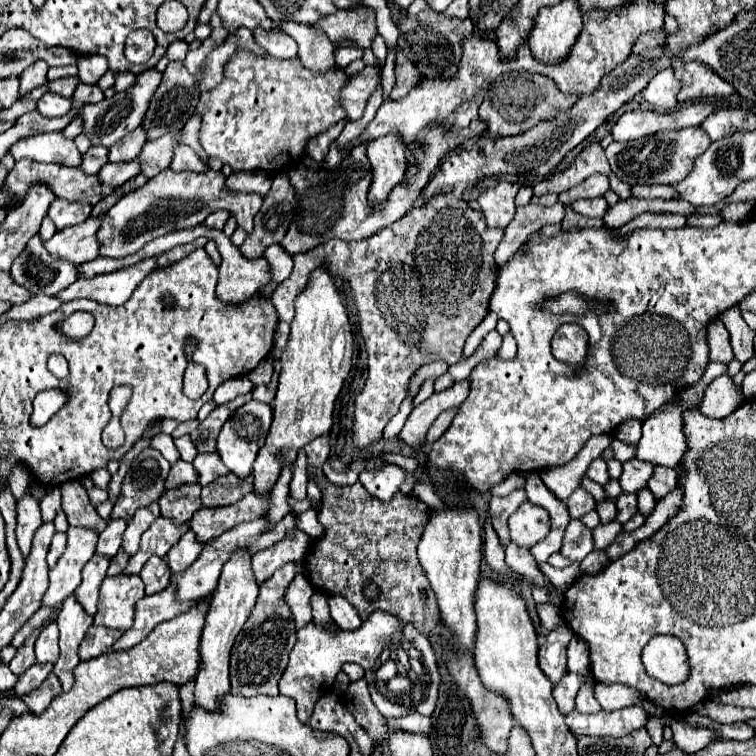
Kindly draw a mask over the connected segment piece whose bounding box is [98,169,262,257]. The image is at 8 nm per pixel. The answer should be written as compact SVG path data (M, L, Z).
M172 169L160 171L146 185L118 199L118 203L106 213L106 219L98 231L102 243L100 255L106 257L132 255L148 241L160 235L200 225L206 219L206 215L216 209L230 211L236 217L238 225L246 233L252 233L252 221L254 215L260 211L262 197L256 193L228 193L224 181L226 177L220 171L212 169L204 173L176 173Z

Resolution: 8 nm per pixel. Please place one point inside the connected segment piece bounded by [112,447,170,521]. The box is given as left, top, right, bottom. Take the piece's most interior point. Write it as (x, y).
(145, 481)

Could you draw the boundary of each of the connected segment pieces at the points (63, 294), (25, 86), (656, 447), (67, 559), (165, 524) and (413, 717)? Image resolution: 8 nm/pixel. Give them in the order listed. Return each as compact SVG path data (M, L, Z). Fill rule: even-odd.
M148 257L148 259L142 259L140 263L136 263L134 267L128 267L128 269L96 275L90 279L76 279L72 283L72 287L66 287L56 297L62 303L78 299L78 297L86 297L86 299L94 299L94 301L108 303L114 307L124 305L130 299L132 291L140 285L140 281L152 269L156 269L156 261L158 261L158 257Z
M36 61L34 65L30 65L28 69L24 69L24 73L20 75L20 95L26 95L28 91L44 85L48 79L46 79L46 73L48 73L48 63L46 61Z
M708 363L706 371L702 373L700 381L686 387L684 391L680 391L676 395L676 401L674 403L668 403L664 407L660 407L658 411L654 411L650 417L644 419L644 425L642 425L642 439L638 441L638 449L636 449L636 457L642 459L642 461L650 461L654 465L666 465L666 467L676 467L680 463L680 459L684 457L684 453L688 451L688 441L686 441L686 435L684 435L684 421L682 421L682 415L686 409L692 409L696 405L700 405L702 397L704 397L704 391L706 387L712 383L712 379L720 377L726 373L726 365L724 363Z
M68 527L68 547L58 559L56 567L50 571L50 587L42 599L42 605L54 607L62 603L80 585L80 571L84 563L94 555L98 535L88 527Z
M158 517L150 529L142 535L142 541L140 541L140 549L138 553L128 561L124 573L130 575L130 573L140 573L140 569L144 567L144 563L152 557L152 555L160 555L164 557L178 541L180 537L190 529L190 523L174 523L174 519L168 519L168 517Z
M410 713L410 715L404 715L404 717L396 717L396 719L386 719L386 723L396 729L400 727L402 731L420 731L424 735L430 733L430 717L424 717L420 713Z

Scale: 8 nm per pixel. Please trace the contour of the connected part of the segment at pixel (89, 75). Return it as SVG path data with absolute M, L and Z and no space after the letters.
M84 55L78 59L80 81L96 85L96 81L108 71L108 59L104 55Z

